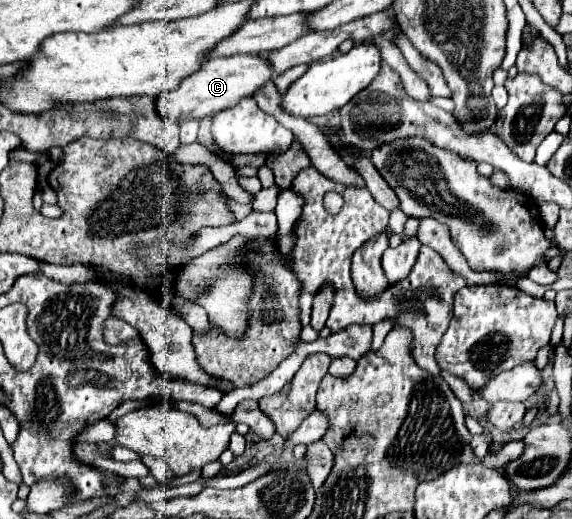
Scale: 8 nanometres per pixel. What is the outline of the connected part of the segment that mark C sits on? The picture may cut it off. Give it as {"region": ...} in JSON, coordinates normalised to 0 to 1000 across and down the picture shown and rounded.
{"region":[[[414,104],[404,112],[365,112],[348,139],[334,143],[316,158],[316,166],[302,177],[274,185],[274,216],[281,224],[295,224],[299,231],[327,231],[327,227],[358,227],[365,220],[379,220],[390,208],[404,208],[418,200],[425,189],[446,185],[467,158],[481,158],[488,139],[474,127],[467,108],[460,104]]]}

